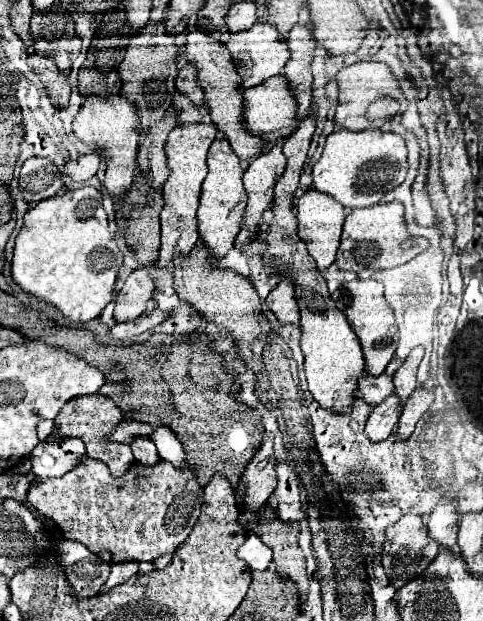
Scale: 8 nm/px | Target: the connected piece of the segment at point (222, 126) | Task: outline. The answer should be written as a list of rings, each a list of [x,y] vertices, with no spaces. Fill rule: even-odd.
[[[187,26],[187,44],[185,44],[185,52],[183,58],[195,66],[197,70],[197,80],[199,86],[205,92],[205,100],[209,106],[209,114],[211,114],[211,122],[217,126],[219,132],[225,134],[225,138],[229,140],[231,148],[235,150],[235,154],[243,160],[251,160],[253,156],[261,154],[265,150],[265,142],[259,136],[249,134],[247,130],[241,130],[241,92],[239,92],[239,74],[235,72],[235,66],[231,62],[231,54],[229,50],[217,42],[215,38],[211,38],[209,34],[197,30],[195,26]]]

